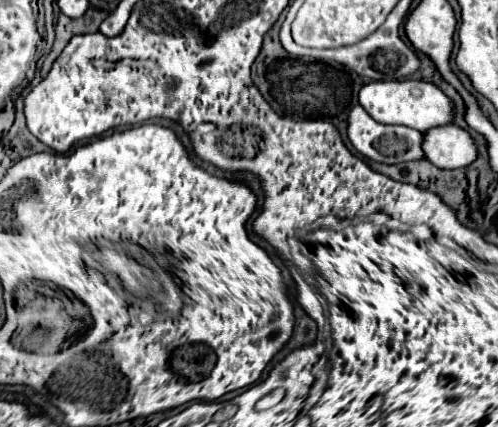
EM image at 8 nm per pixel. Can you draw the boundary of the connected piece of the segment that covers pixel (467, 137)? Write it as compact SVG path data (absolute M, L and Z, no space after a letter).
M455 124L425 132L423 150L425 158L443 170L467 168L479 156L475 138Z

